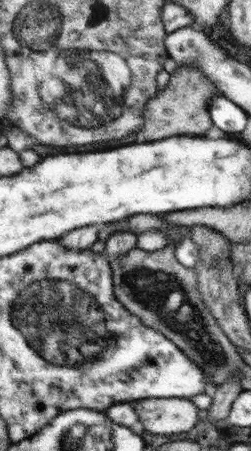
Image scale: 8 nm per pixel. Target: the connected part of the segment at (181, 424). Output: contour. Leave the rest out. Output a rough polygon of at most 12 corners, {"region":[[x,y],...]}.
{"region":[[137,401],[153,435],[187,433],[199,419],[191,401]]}

